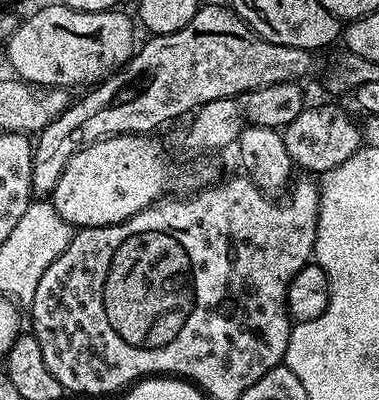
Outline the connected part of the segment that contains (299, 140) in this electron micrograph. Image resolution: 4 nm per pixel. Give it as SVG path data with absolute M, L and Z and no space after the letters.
M325 103L322 107L306 106L299 117L295 117L295 121L285 126L283 134L287 153L291 153L291 161L300 170L302 167L305 173L324 173L335 169L335 165L343 165L347 157L360 151L363 146L358 120L353 120L343 108L333 103Z

